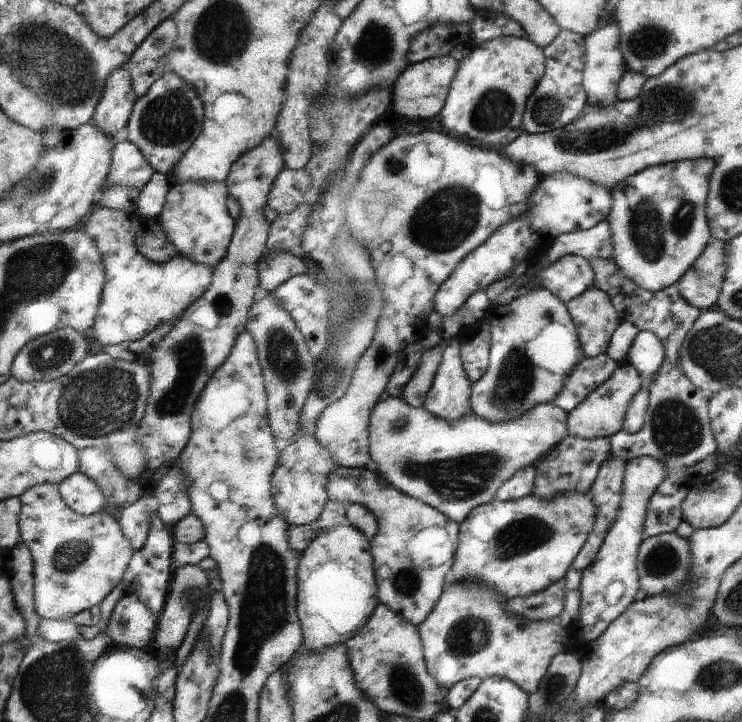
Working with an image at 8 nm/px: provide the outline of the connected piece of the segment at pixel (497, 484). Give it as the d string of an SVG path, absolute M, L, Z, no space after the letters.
M385 395L371 410L369 453L382 480L386 480L386 483L392 484L404 494L434 507L460 524L480 505L486 505L496 498L503 482L506 482L512 474L524 467L536 465L569 435L567 413L554 403L544 403L536 405L522 417L507 423L485 421L474 412L470 412L459 421L447 421L433 415L424 407L413 407L402 396Z

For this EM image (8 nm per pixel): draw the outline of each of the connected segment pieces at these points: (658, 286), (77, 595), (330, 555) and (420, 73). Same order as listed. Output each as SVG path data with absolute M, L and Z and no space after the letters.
M709 158L652 165L611 188L613 205L606 220L610 225L613 244L611 258L631 281L649 291L662 290L678 283L702 254L713 238L706 210L715 165Z
M42 483L27 490L23 499L23 542L33 552L36 561L36 596L37 611L40 618L72 620L76 614L98 606L118 588L125 580L127 570L135 557L135 548L131 538L123 529L121 520L116 520L106 510L93 515L83 515L76 512L66 502L59 484Z
M338 525L318 533L312 542L300 553L304 562L299 562L298 578L298 613L302 623L303 638L314 649L326 649L334 645L344 645L359 633L370 615L379 606L379 585L375 570L375 559L370 540L355 527Z
M446 55L408 65L391 92L391 116L406 116L408 120L428 120L442 112L450 94L451 82L459 70L456 61L451 55Z

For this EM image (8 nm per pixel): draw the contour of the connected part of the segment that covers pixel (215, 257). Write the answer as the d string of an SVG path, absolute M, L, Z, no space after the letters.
M228 181L173 183L167 196L162 221L171 241L175 242L182 256L211 267L217 267L228 258L237 228L237 222L229 207L230 202L231 188Z

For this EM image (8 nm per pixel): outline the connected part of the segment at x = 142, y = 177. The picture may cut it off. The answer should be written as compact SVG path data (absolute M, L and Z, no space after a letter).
M119 142L115 148L111 178L103 192L113 184L130 185L142 191L156 173L147 154L135 142Z

